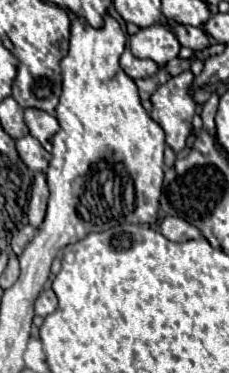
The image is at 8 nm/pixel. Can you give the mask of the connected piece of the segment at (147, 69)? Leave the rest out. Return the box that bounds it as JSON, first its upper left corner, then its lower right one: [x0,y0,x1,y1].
[121,49,159,79]

